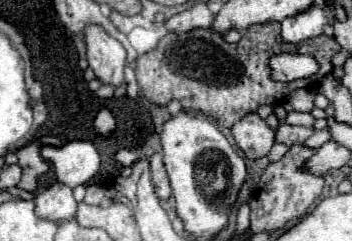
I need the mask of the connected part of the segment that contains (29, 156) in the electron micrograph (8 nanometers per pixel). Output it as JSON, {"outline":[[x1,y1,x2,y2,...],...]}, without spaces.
{"outline":[[29,143,21,147,17,153,19,157,19,167,23,169,23,177,19,181,19,187,25,191,35,191,37,189,37,179,45,173,45,165,49,165,41,155,39,155,39,143]]}

